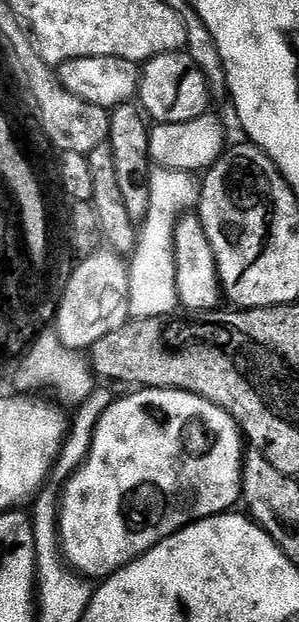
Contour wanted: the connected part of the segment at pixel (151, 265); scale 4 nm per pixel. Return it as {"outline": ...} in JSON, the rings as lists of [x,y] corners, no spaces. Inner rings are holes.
{"outline":[[[159,166],[151,169],[149,186],[149,208],[138,228],[136,249],[130,256],[129,310],[134,320],[171,316],[177,311],[176,271],[174,270],[174,230],[188,204],[197,199],[198,184],[193,173],[171,172]]]}

